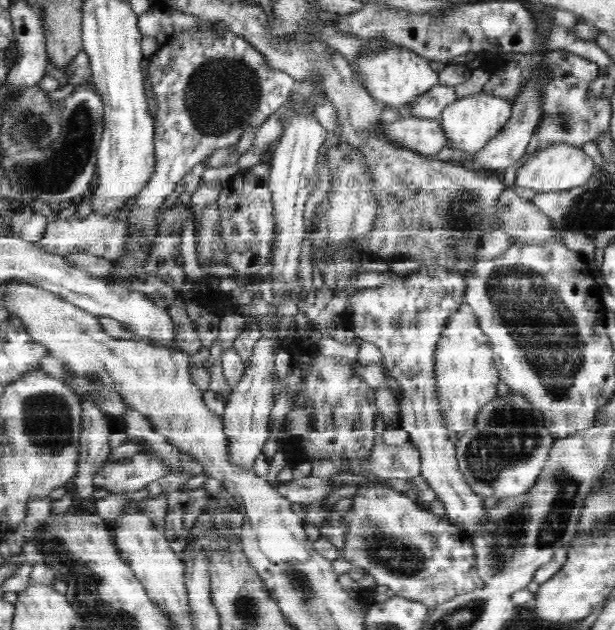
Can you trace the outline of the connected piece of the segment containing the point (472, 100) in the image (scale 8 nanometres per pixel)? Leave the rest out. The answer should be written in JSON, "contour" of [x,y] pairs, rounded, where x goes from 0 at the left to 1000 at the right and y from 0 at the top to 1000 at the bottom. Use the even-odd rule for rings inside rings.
{"contour":[[[785,144],[763,149],[724,167],[712,187],[717,210],[724,216],[724,230],[733,240],[756,240],[756,243],[779,240],[828,192],[833,173],[831,162]]]}

